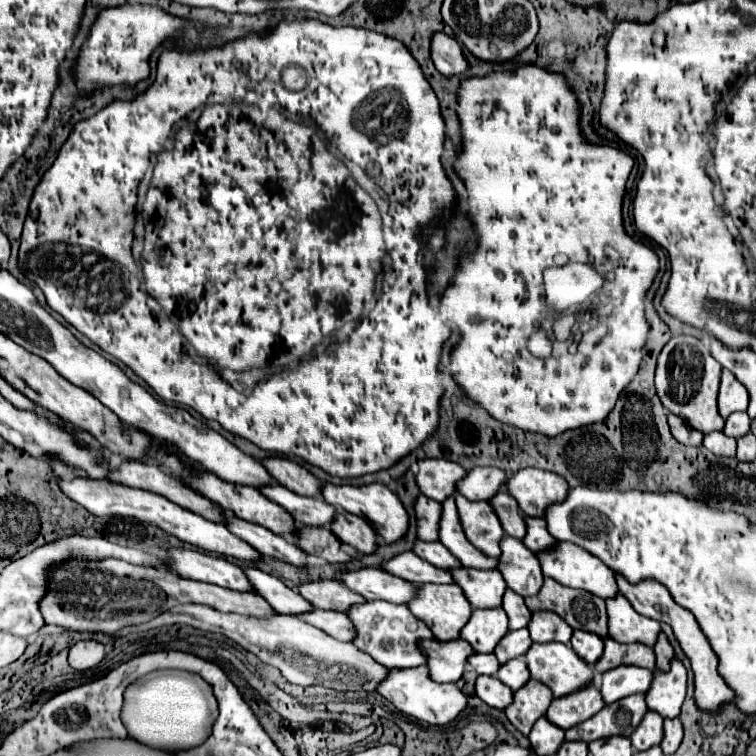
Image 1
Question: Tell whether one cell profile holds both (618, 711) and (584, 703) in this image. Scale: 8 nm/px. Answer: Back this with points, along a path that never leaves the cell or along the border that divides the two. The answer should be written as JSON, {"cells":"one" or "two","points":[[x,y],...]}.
{"cells":"two","points":[[565,731],[578,726],[581,722],[586,722],[606,705]]}

